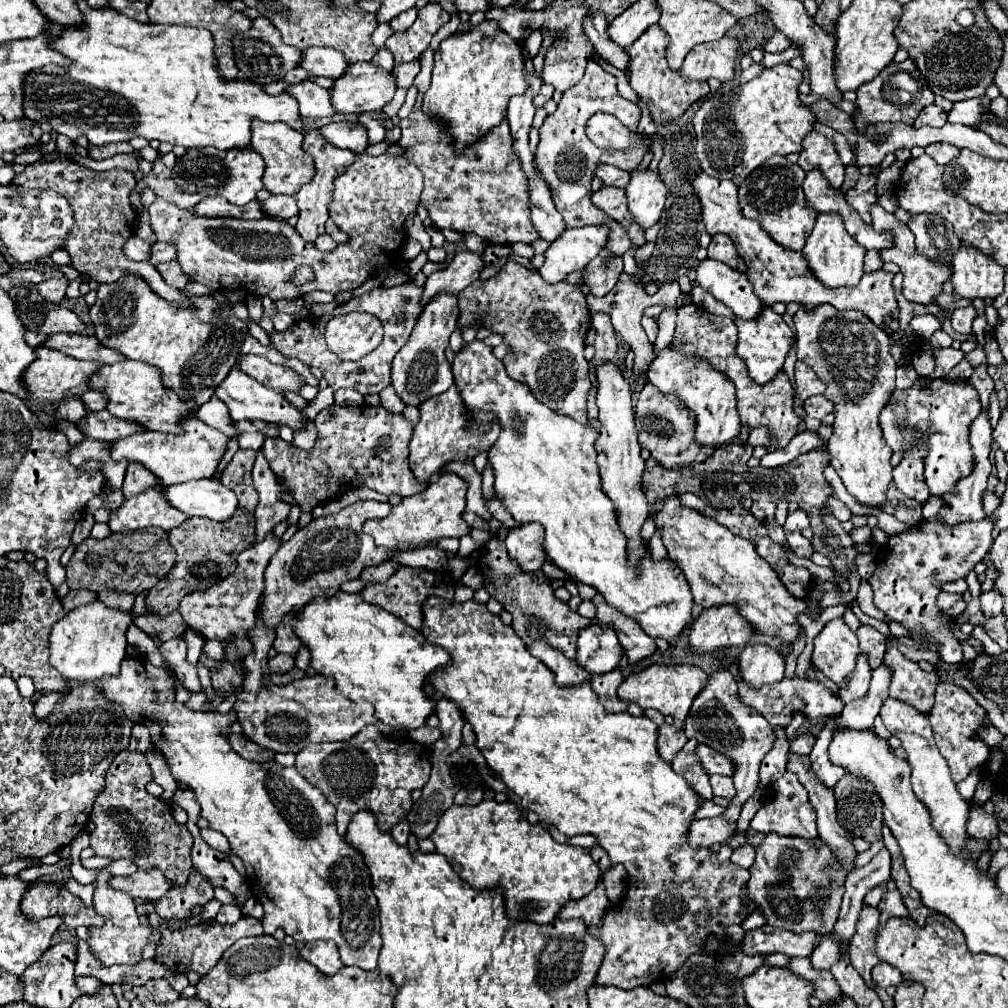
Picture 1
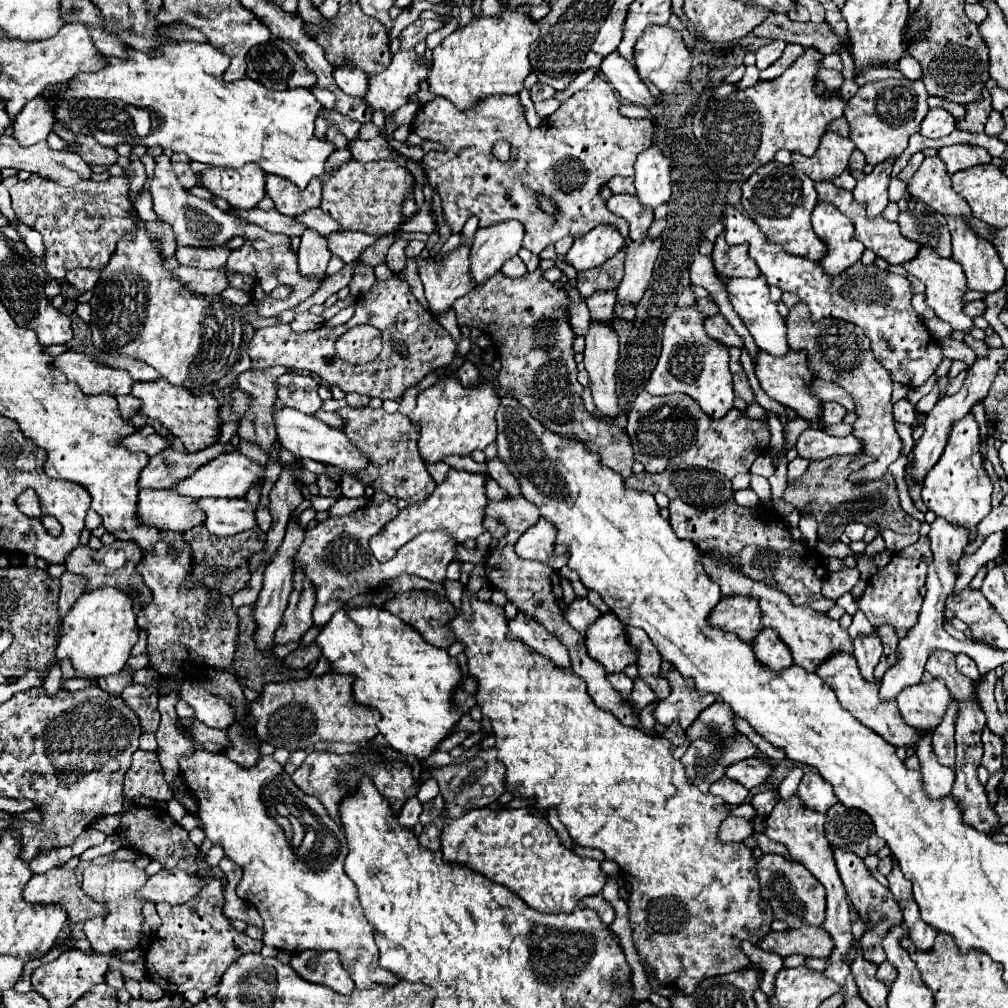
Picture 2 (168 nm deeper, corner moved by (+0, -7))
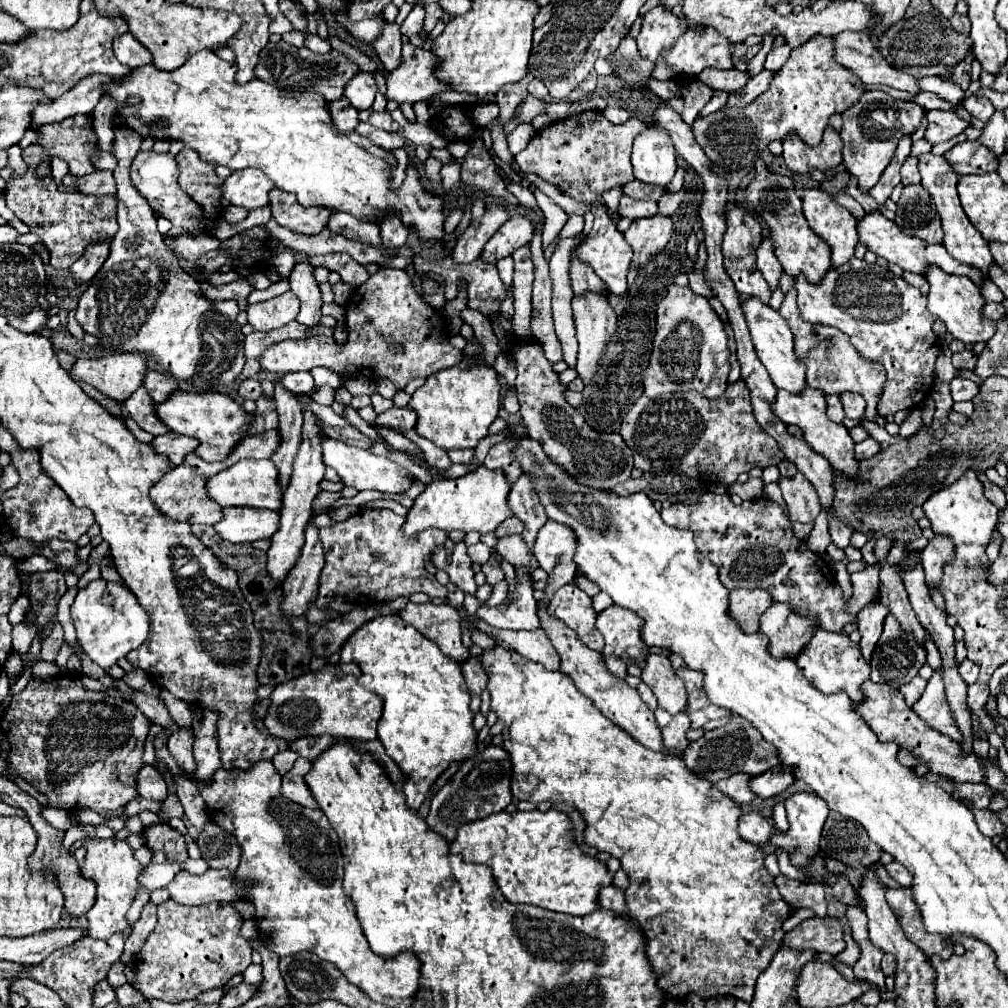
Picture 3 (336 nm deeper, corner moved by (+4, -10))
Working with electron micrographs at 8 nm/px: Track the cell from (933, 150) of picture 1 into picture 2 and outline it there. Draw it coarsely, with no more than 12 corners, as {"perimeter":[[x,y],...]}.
{"perimeter":[[970,144],[940,148],[950,174],[990,164],[984,148]]}

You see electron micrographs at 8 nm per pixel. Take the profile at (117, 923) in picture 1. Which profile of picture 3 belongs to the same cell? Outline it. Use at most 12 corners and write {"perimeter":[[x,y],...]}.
{"perimeter":[[92,839],[82,877],[98,885],[88,935],[128,927],[142,865],[120,839]]}

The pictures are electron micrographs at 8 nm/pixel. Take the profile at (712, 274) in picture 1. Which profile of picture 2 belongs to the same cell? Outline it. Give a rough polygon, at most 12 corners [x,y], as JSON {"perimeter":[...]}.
{"perimeter":[[764,276],[726,284],[736,314],[770,356],[790,350]]}

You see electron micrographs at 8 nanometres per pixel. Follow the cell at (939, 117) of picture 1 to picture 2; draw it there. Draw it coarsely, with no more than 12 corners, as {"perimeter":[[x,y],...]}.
{"perimeter":[[930,108],[920,134],[926,138],[948,136],[956,128],[950,112]]}

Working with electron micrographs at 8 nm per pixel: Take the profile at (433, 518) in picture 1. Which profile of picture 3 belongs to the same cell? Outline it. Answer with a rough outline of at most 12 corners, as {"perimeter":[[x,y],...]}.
{"perimeter":[[484,465],[432,483],[404,535],[430,527],[492,533],[512,517],[510,485]]}

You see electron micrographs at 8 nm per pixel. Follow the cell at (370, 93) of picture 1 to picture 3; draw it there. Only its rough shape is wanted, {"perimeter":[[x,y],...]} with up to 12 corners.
{"perimeter":[[404,43],[388,71],[386,101],[416,103],[448,87],[432,75],[438,57]]}

